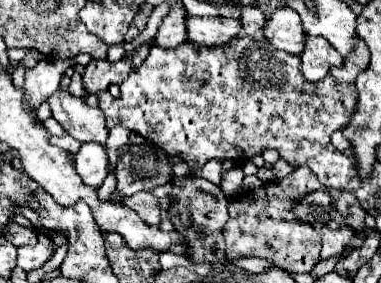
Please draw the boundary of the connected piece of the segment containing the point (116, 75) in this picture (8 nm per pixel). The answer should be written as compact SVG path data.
M143 43L137 51L133 51L133 55L119 59L117 63L109 63L107 59L93 59L87 65L87 71L83 75L83 85L89 93L97 93L97 91L105 91L111 83L121 85L125 81L125 77L143 63L143 59L147 57L151 49L151 43Z

